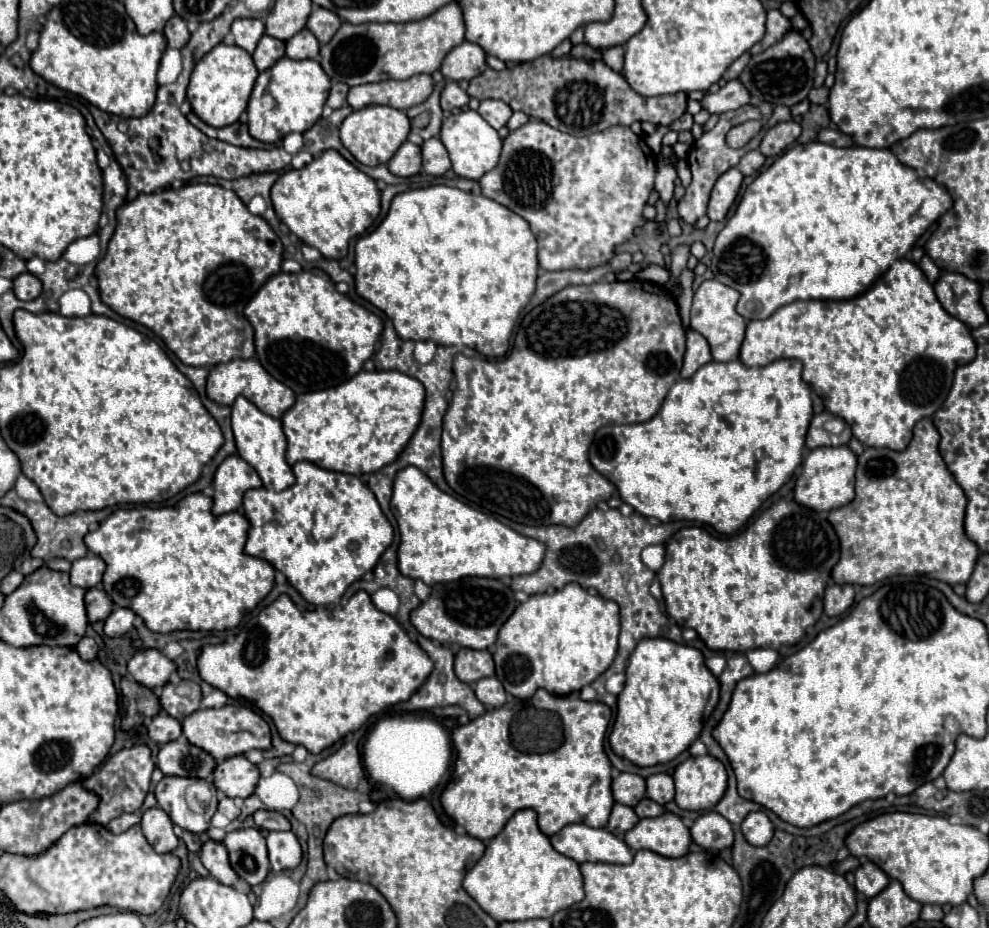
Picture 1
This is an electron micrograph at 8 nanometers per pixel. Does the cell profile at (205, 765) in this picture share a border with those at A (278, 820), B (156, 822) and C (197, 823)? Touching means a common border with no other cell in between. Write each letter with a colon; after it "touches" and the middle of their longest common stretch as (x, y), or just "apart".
A: apart
B: apart
C: touches (177, 775)

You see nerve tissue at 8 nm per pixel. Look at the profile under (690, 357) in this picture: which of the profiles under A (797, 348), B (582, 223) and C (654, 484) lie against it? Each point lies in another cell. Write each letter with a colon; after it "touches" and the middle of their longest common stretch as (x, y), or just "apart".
A: apart
B: apart
C: touches (697, 370)

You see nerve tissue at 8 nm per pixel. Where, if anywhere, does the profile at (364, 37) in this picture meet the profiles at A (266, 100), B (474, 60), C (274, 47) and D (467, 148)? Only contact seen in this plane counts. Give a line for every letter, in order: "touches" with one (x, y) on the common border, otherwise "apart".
A: touches (325, 72)
B: touches (448, 52)
C: apart
D: apart

